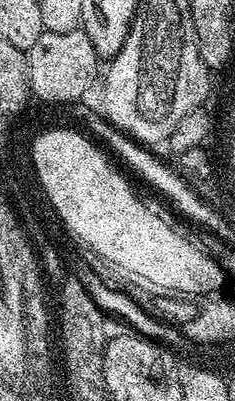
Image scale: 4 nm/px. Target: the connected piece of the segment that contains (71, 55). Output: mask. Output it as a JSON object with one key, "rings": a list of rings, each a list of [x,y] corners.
{"rings":[[[82,30],[66,34],[44,31],[38,38],[38,42],[34,42],[34,46],[26,50],[26,55],[32,94],[37,101],[49,100],[52,104],[68,104],[71,100],[80,102],[86,90],[97,83],[98,57],[90,38]]]}

